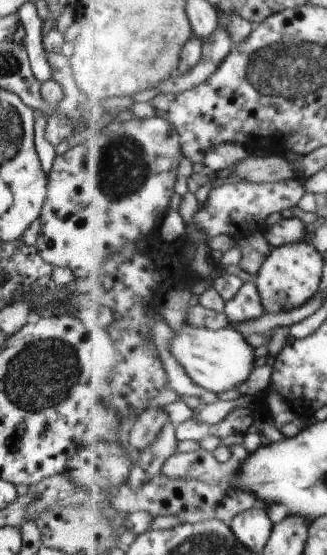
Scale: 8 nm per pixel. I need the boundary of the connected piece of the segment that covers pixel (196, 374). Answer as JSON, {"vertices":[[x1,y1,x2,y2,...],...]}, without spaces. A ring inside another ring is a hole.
{"vertices":[[187,323,181,331,175,332,175,339,171,341,171,353,183,363,187,373,199,385,217,394,237,389,251,377,255,362,259,358,255,357,255,350,232,326,214,330]]}

